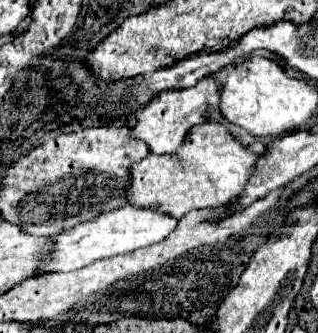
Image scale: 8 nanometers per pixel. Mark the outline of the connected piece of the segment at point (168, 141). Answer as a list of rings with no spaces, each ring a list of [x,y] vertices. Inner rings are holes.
[[[208,75],[202,81],[198,81],[194,87],[188,89],[168,89],[158,93],[138,115],[136,115],[136,127],[134,137],[146,141],[152,153],[176,153],[182,147],[182,141],[186,141],[186,133],[194,125],[202,125],[210,121],[210,109],[214,107],[214,101],[218,101],[220,85],[218,81]]]

